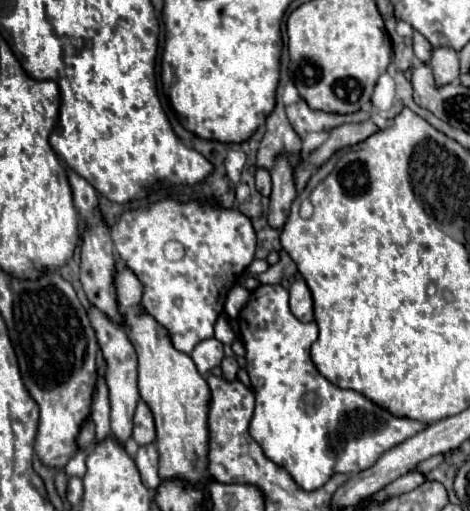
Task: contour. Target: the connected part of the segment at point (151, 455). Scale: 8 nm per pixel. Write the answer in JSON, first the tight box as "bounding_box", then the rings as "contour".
{"bounding_box":[135,443,161,491],"contour":[[[151,443],[151,445],[145,445],[145,447],[139,447],[137,451],[137,457],[135,457],[135,465],[141,473],[141,479],[143,479],[143,485],[151,491],[155,491],[161,483],[159,479],[159,453],[157,453],[157,447]]]}

